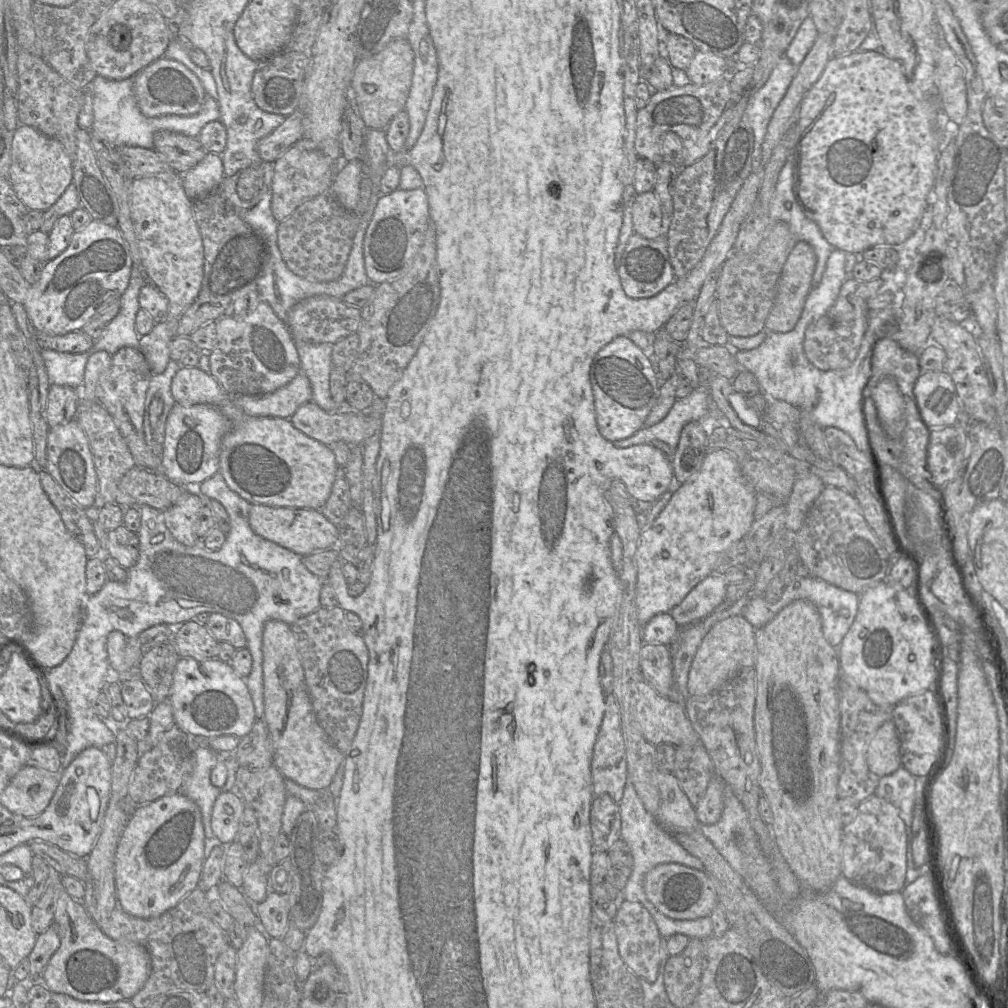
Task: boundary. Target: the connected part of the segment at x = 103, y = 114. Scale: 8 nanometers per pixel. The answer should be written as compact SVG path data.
M97 75L86 91L90 92L93 97L94 120L90 133L92 136L113 146L134 146L153 149L153 136L160 130L198 138L207 123L220 118L218 102L208 95L206 95L203 108L197 114L191 116L146 117L140 111L135 99L134 77L115 81Z

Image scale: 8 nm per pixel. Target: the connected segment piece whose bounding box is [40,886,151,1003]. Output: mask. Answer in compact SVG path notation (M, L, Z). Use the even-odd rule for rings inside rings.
M63 886L56 901L53 925L57 929L60 946L44 968L40 980L51 993L65 994L80 1001L109 1003L130 1000L144 986L151 972L148 951L135 942L106 936L91 919L83 902L72 899Z

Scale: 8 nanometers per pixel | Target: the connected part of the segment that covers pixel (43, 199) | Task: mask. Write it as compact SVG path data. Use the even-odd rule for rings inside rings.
M19 125L13 135L9 181L15 194L29 211L45 212L72 183L72 160L57 140L32 127Z

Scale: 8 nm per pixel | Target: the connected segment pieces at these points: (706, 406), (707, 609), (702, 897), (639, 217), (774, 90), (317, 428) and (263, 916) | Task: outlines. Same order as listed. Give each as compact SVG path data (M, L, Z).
M704 380L687 397L676 400L668 414L659 423L650 427L642 427L634 435L613 444L618 448L625 449L641 444L651 444L654 440L661 440L668 444L674 454L681 431L689 422L704 422L707 426L719 424L718 412L712 404Z
M710 574L670 611L671 616L680 628L702 620L725 602L728 584L724 574Z
M674 862L658 864L647 872L644 891L660 912L676 919L696 919L710 915L718 903L712 882L704 870Z
M653 190L635 195L631 213L634 234L646 239L661 235L662 209Z
M784 55L782 56L767 82L758 90L749 94L746 115L753 131L752 159L761 161L762 143L769 121L791 84L796 67Z
M314 402L300 406L289 420L296 429L326 446L346 442L351 449L355 446L363 449L363 444L370 436L379 430L382 433L380 414L328 413Z
M269 891L266 898L254 906L258 924L271 938L282 938L289 926L287 895Z

